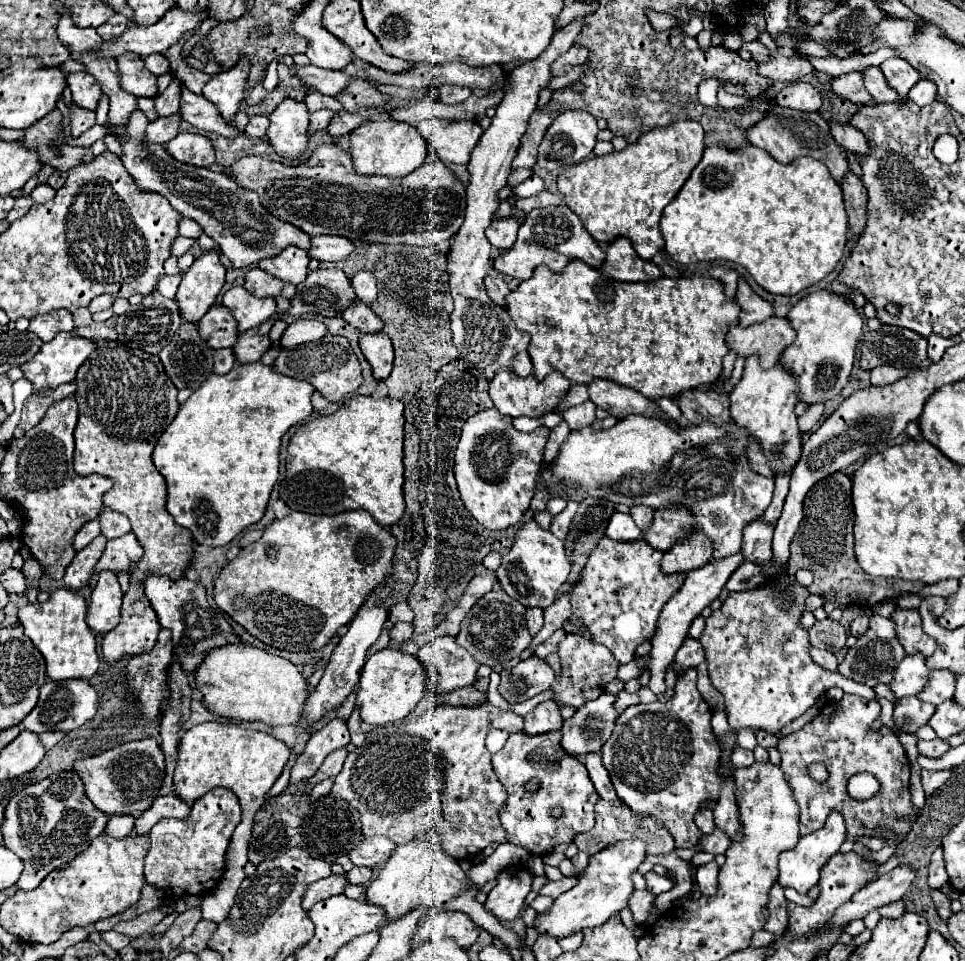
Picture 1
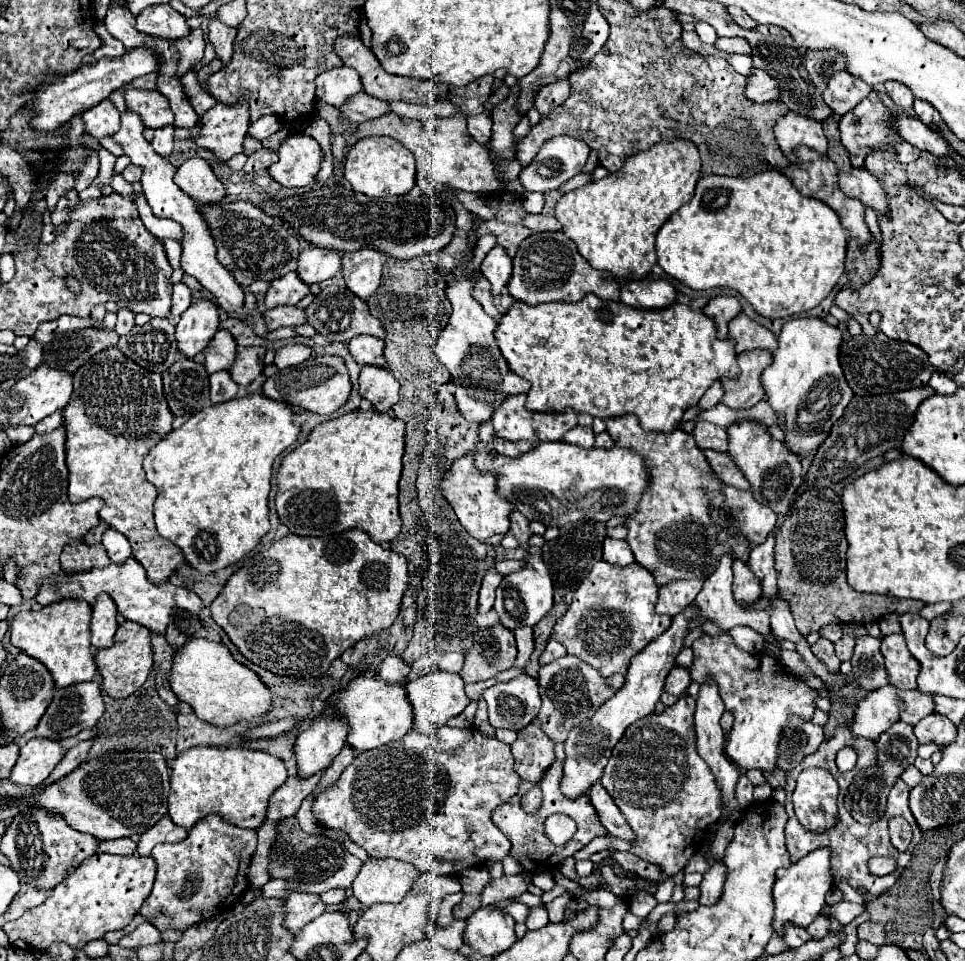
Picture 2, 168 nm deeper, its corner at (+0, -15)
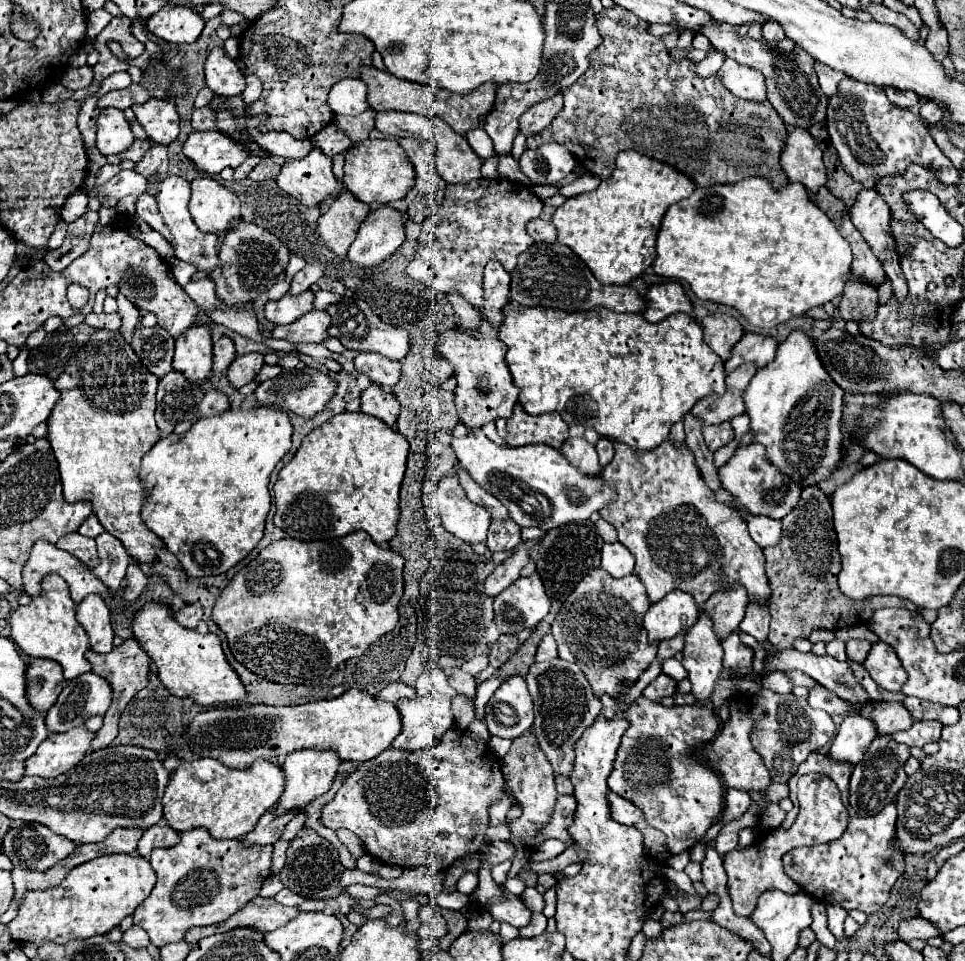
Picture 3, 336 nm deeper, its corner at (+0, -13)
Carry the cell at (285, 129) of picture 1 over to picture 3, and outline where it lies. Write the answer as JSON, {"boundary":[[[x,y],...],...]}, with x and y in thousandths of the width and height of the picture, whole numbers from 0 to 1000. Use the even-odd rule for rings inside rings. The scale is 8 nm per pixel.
{"boundary":[[[328,153],[322,155],[316,168],[295,168],[287,193],[310,211],[331,215],[339,205],[351,205],[355,193],[343,178],[343,163],[333,159]]]}

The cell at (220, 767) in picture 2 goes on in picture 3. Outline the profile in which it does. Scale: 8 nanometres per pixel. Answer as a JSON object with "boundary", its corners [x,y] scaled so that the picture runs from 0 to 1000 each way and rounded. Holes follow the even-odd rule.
{"boundary":[[[217,788],[190,794],[169,827],[169,848],[183,867],[212,861],[221,873],[248,873],[264,863],[268,850],[281,844],[295,819],[295,804],[281,792],[264,792],[258,800],[237,800]]]}

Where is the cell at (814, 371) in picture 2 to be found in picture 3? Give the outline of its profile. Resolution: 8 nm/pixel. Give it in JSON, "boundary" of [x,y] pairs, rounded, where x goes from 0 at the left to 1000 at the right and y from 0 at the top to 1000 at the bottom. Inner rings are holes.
{"boundary":[[[822,344],[807,361],[803,376],[793,384],[787,384],[772,405],[772,430],[776,432],[776,448],[780,451],[780,461],[793,463],[793,478],[803,484],[811,494],[822,501],[828,501],[830,507],[847,505],[872,486],[874,469],[872,469],[872,426],[874,426],[874,405],[855,388],[851,376],[847,376],[847,367],[842,363],[842,355],[832,344]]]}

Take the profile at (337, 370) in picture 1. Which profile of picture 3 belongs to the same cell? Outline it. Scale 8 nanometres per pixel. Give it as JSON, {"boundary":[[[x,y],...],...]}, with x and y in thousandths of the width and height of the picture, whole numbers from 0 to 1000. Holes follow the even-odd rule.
{"boundary":[[[310,382],[304,386],[293,386],[289,392],[270,399],[264,407],[264,413],[268,421],[285,421],[291,426],[299,426],[312,434],[326,434],[337,426],[337,421],[345,413],[345,405],[347,405],[347,399],[345,394],[341,394],[341,390],[322,382]]]}

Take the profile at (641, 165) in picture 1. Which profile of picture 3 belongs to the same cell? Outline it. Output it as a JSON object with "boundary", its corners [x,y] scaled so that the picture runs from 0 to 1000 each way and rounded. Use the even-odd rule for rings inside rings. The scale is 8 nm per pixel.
{"boundary":[[[644,157],[637,178],[617,199],[588,207],[573,222],[577,251],[594,259],[623,297],[650,297],[679,272],[679,249],[689,220],[718,201],[718,190],[697,174],[660,157]]]}

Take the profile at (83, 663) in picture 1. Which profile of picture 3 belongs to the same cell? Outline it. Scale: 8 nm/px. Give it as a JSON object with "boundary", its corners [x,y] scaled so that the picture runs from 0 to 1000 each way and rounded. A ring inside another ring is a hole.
{"boundary":[[[49,598],[42,605],[42,617],[32,623],[30,630],[18,632],[11,642],[11,665],[20,671],[20,675],[30,684],[55,686],[65,694],[65,702],[69,707],[78,707],[90,698],[94,698],[92,688],[88,686],[88,677],[92,675],[90,659],[86,659],[84,648],[78,642],[78,627],[72,621],[72,611],[61,598]]]}

